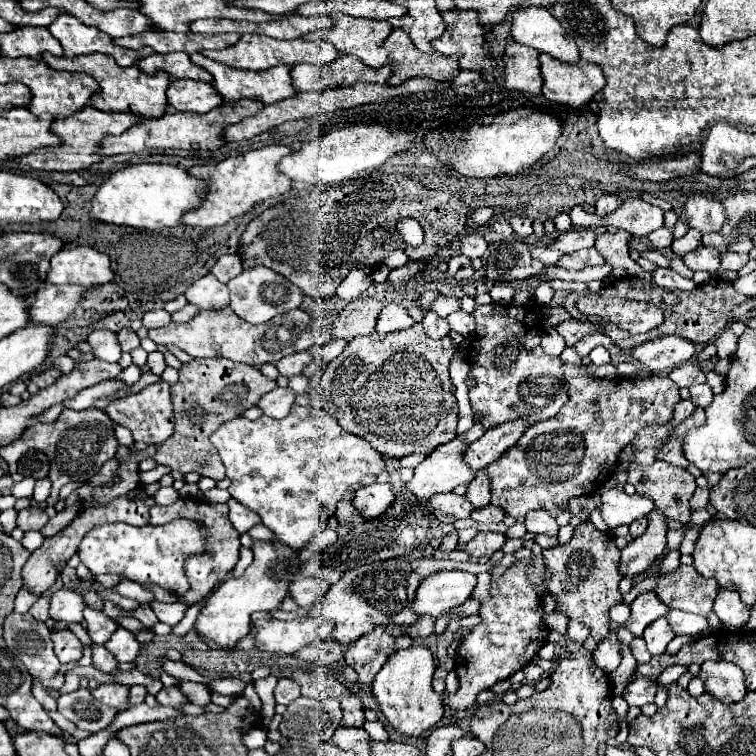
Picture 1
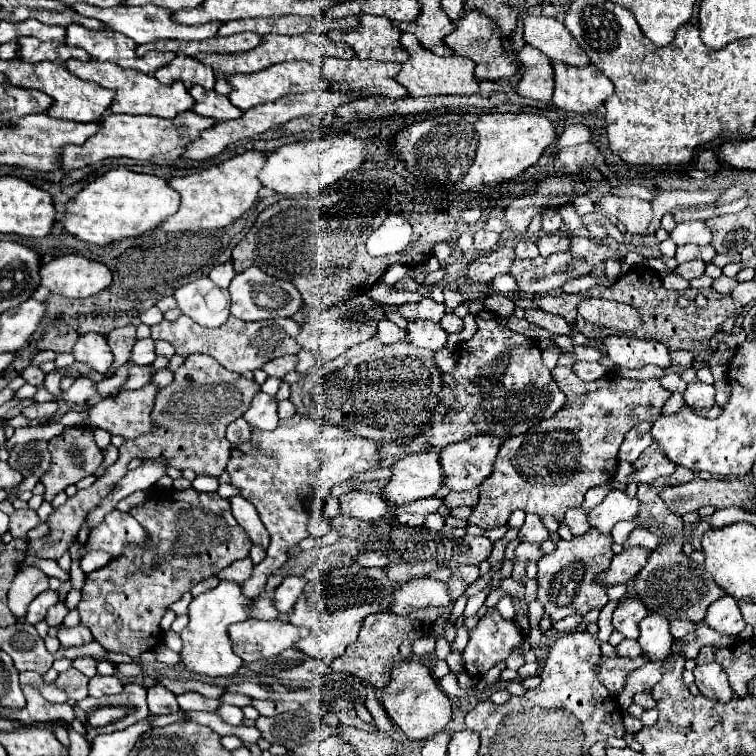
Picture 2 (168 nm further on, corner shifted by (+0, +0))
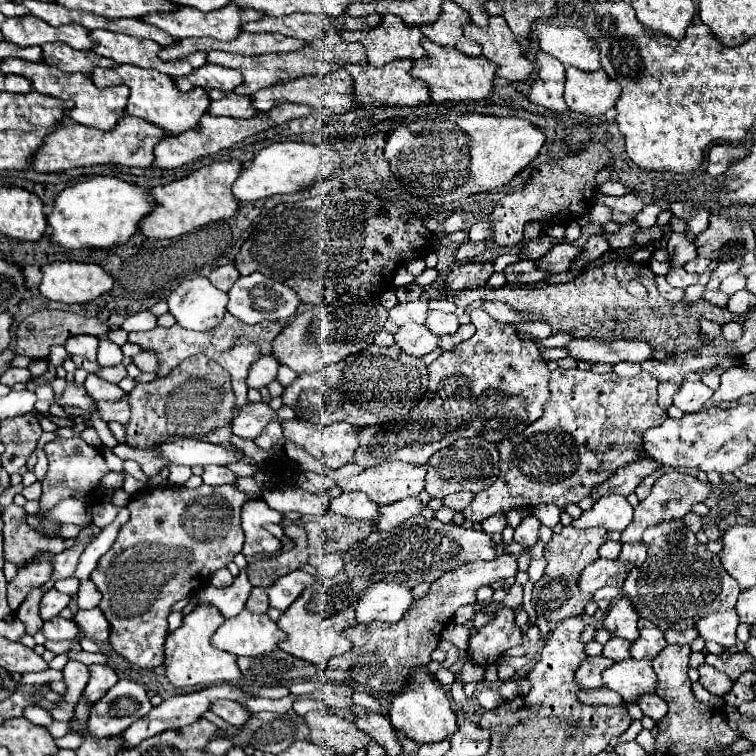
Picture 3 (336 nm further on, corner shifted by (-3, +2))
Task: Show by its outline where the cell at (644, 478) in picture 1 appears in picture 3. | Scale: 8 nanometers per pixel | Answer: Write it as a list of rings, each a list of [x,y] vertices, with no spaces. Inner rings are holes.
[[[683,520],[661,522],[649,526],[643,542],[647,544],[647,560],[633,568],[623,584],[623,594],[631,600],[641,618],[651,620],[661,630],[693,628],[699,618],[725,608],[735,608],[741,592],[739,584],[723,570],[717,554],[699,546],[695,534]]]

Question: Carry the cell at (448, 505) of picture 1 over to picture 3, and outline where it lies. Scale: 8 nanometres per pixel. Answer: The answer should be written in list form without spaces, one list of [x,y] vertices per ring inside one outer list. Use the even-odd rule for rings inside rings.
[[[403,498],[395,504],[389,504],[389,506],[383,506],[379,512],[379,518],[375,520],[375,526],[377,530],[393,530],[395,526],[399,526],[401,522],[409,520],[411,516],[417,516],[421,514],[421,510],[425,508],[427,504],[421,502],[419,498]]]

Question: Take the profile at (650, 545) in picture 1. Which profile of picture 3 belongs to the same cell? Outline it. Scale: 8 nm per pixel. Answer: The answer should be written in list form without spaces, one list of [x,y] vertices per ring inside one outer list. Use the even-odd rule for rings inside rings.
[[[599,558],[597,562],[589,564],[581,578],[579,578],[579,586],[583,592],[597,592],[603,586],[617,586],[623,588],[627,576],[627,566],[619,560],[611,560],[611,558]]]

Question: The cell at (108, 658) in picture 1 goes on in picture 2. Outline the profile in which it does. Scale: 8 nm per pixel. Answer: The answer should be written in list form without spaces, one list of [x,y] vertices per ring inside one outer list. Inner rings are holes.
[[[82,656],[82,658],[76,658],[76,660],[72,662],[72,668],[80,670],[84,676],[92,678],[92,676],[96,674],[96,660],[90,658],[90,656]]]

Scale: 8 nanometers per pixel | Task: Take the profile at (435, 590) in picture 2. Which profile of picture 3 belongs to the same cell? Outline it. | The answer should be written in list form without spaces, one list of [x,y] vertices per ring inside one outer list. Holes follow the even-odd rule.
[[[377,582],[367,594],[359,600],[355,610],[357,624],[367,622],[399,622],[407,610],[413,606],[415,596],[407,584],[401,582]]]

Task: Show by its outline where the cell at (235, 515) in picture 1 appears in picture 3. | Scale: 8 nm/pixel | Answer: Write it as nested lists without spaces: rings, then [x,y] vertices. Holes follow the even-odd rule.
[[[247,500],[243,504],[243,530],[245,530],[245,556],[255,556],[261,552],[277,554],[281,550],[281,540],[277,540],[269,530],[267,524],[277,524],[283,518],[281,512],[267,506],[265,500]]]

